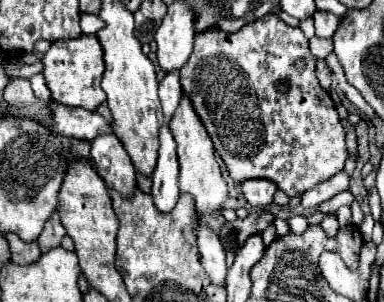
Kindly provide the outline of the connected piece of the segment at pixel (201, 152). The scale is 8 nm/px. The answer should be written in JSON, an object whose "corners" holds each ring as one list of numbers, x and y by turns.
{"corners":[[184,94,182,102,178,104,178,112,174,112,174,118,170,120,170,132,174,134,174,140,178,144,178,162,180,162,180,190,190,194,196,202,196,210,200,214,218,212,222,204,228,200,228,188,222,180,220,166,216,162,212,140,200,122,198,114,192,108,190,98]]}

